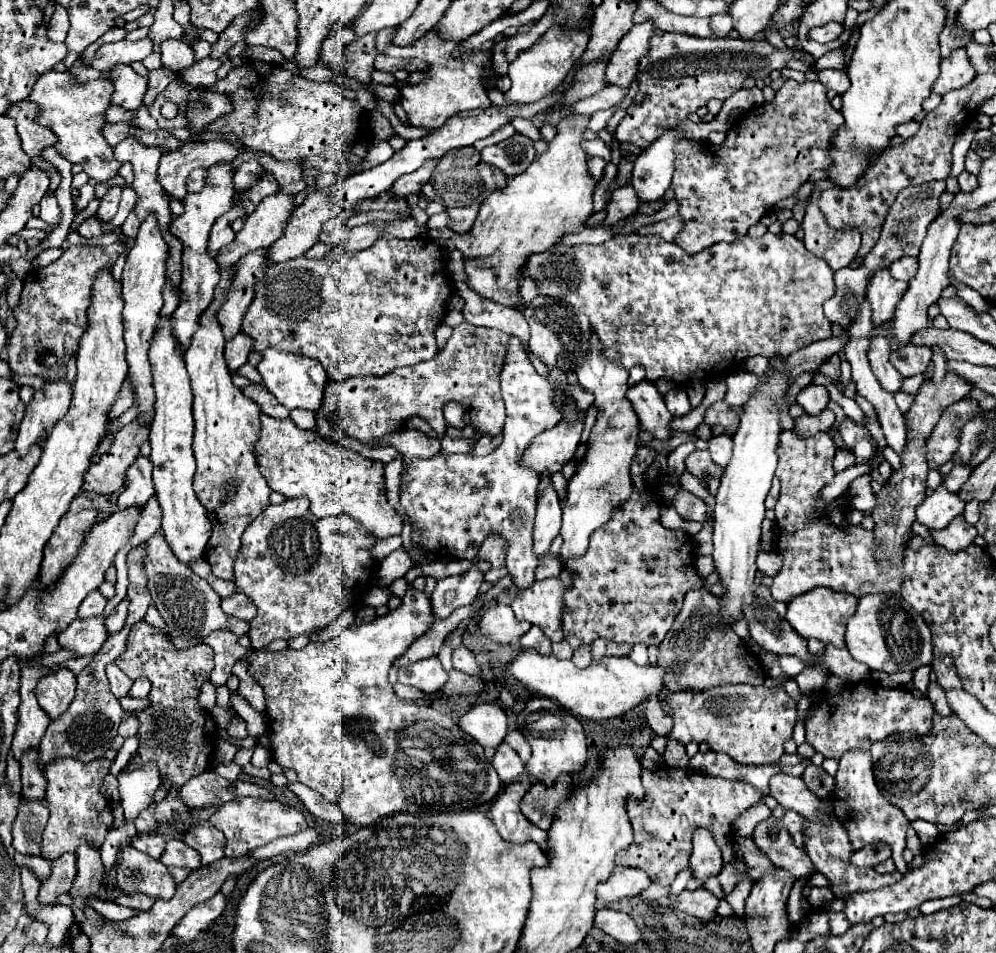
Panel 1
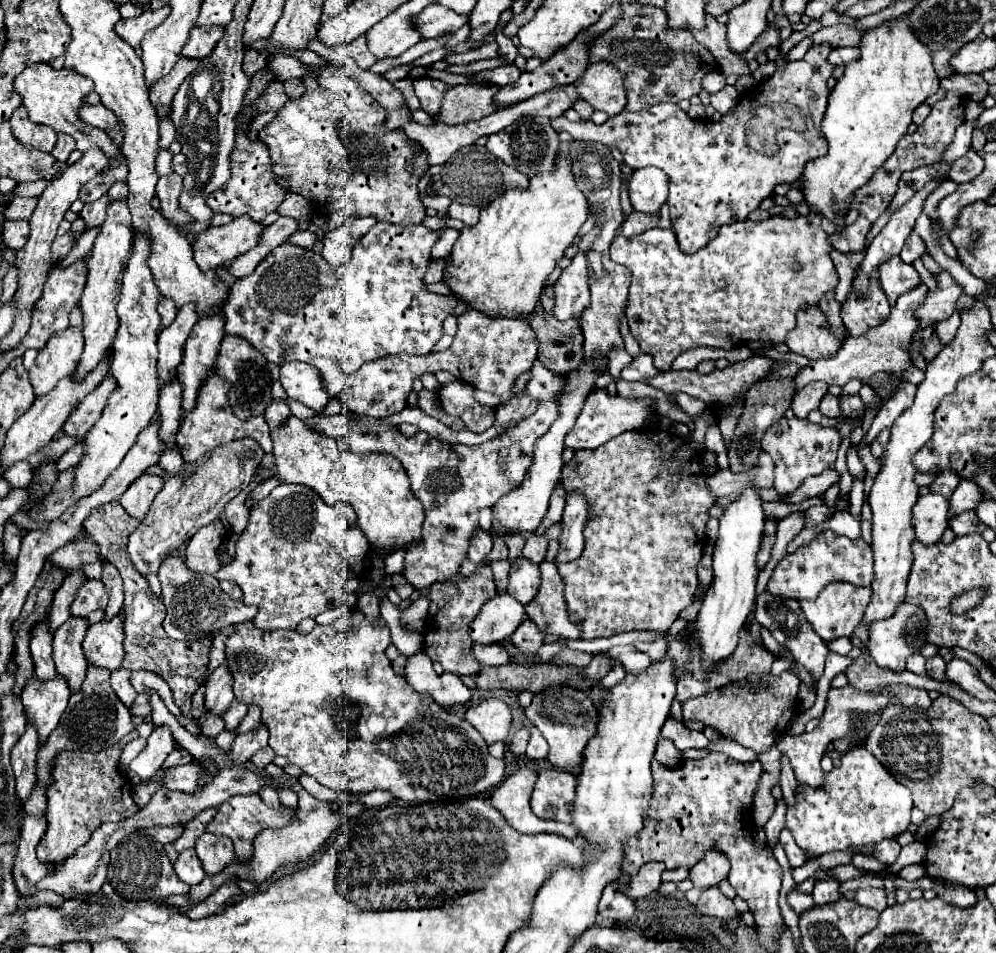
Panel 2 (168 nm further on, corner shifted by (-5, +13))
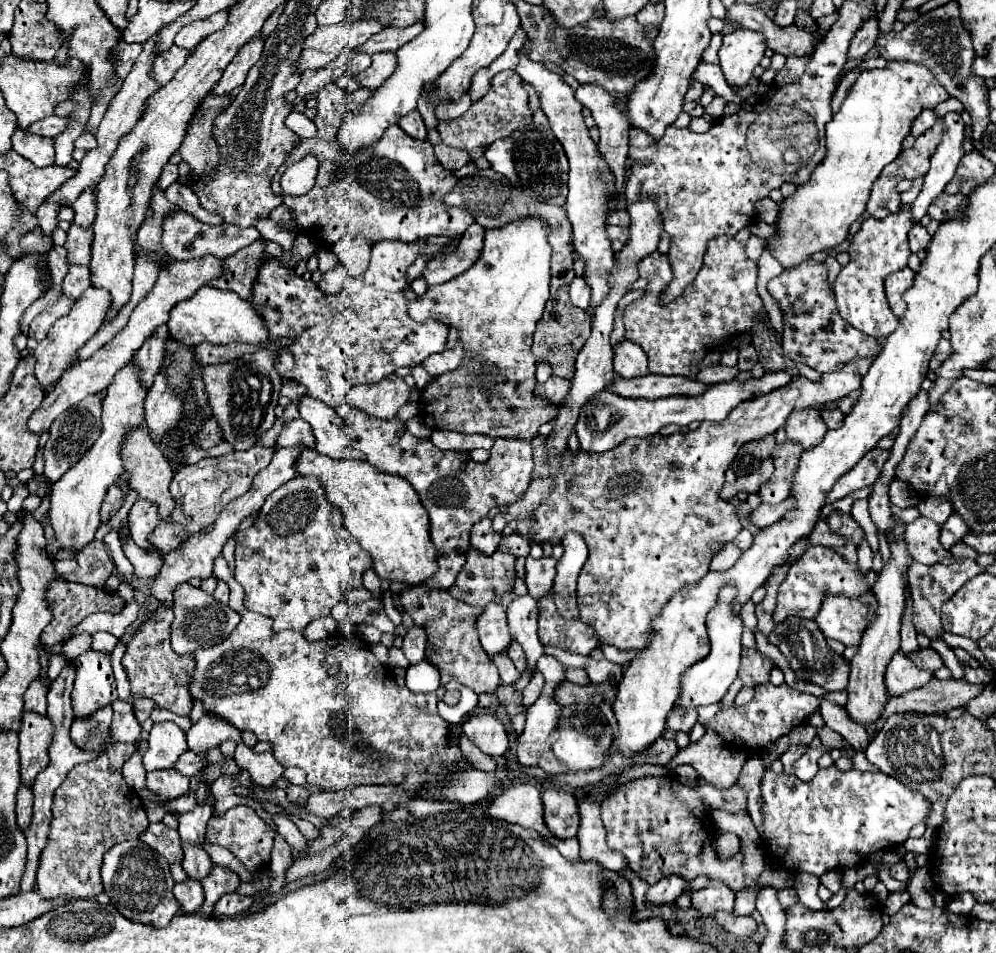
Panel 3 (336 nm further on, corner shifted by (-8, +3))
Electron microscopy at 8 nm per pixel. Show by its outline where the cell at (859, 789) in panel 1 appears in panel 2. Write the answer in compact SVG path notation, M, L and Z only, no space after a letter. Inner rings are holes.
M856 747L842 757L840 769L826 773L822 789L798 787L794 807L788 807L786 827L792 831L796 843L820 857L828 851L846 851L852 845L868 845L882 839L894 839L910 825L912 797L880 761L864 747Z

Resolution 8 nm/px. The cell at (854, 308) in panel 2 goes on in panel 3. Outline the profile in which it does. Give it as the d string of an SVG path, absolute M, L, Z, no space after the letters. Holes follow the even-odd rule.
M901 205L901 209L897 213L885 217L885 219L875 219L875 217L863 219L861 229L853 235L851 245L847 249L851 259L841 269L841 273L837 275L837 279L833 283L837 307L839 307L839 313L843 315L843 319L849 321L855 329L859 329L875 339L891 335L899 325L899 319L887 307L883 281L887 275L907 267L907 259L911 255L909 243L907 243L907 233L911 227L913 227L911 205Z

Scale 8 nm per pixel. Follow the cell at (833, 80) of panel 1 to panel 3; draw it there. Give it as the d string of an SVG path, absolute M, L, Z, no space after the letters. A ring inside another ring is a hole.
M869 17L863 21L863 25L855 31L853 39L851 39L851 45L849 45L849 57L863 57L873 45L875 45L875 39L879 37L879 27L877 27L877 17Z

